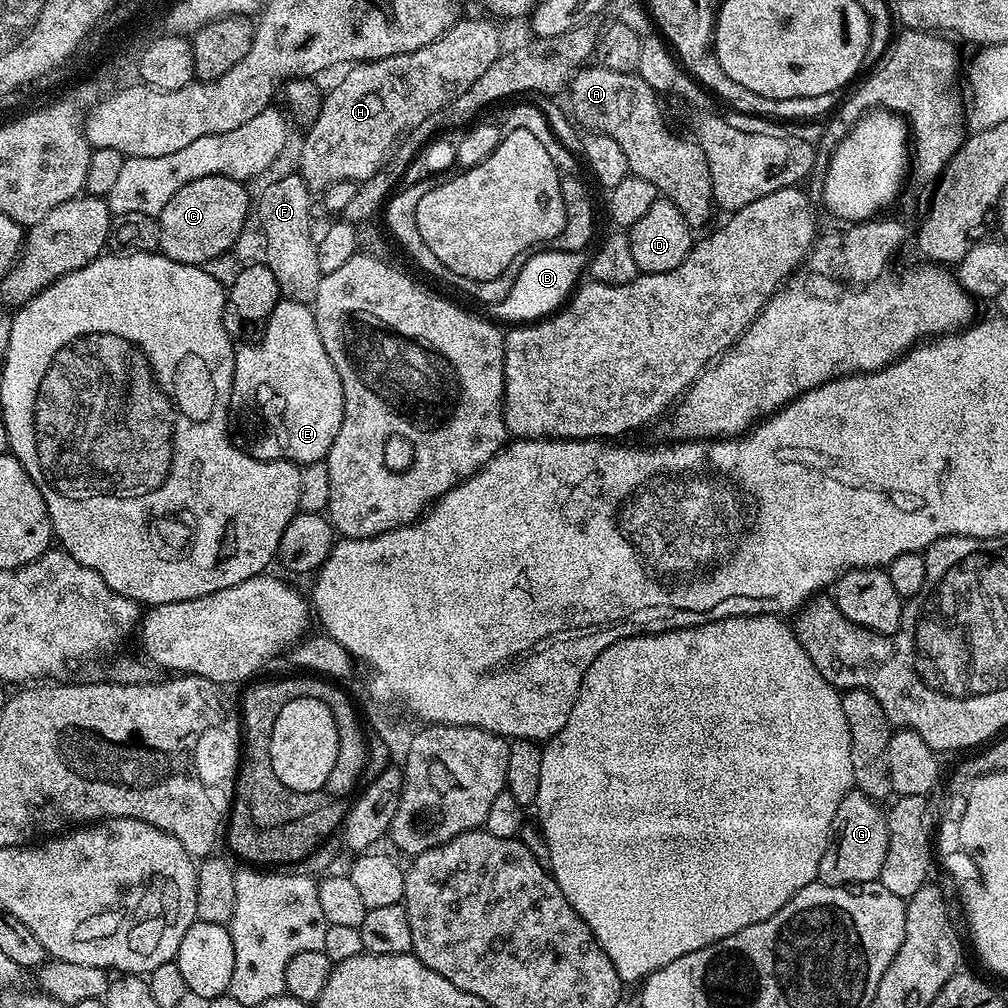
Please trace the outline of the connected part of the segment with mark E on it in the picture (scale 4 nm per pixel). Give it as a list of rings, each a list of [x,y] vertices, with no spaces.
[[[282,298],[263,321],[262,330],[276,330],[274,336],[278,338],[272,342],[276,348],[274,352],[282,352],[282,370],[278,370],[276,364],[268,364],[268,368],[262,370],[262,402],[266,408],[262,419],[266,422],[266,434],[263,434],[265,441],[258,446],[256,459],[288,460],[297,466],[327,461],[330,446],[334,446],[334,438],[338,438],[338,426],[342,426],[344,395],[338,370],[334,370],[334,362],[330,362],[330,354],[326,354],[326,346],[322,346],[315,311],[302,302]]]

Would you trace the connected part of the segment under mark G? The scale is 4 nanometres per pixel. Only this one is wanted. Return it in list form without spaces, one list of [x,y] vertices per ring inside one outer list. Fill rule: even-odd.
[[[853,790],[846,793],[836,815],[834,835],[820,863],[819,879],[825,884],[841,886],[859,886],[879,881],[889,842],[885,809],[862,792]]]

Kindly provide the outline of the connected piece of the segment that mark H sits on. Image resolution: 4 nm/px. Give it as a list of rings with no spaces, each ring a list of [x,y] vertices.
[[[457,19],[452,27],[447,28],[440,37],[413,52],[398,54],[381,60],[357,62],[347,69],[348,72],[329,92],[323,93],[320,115],[311,124],[311,131],[328,132],[328,140],[320,140],[316,145],[308,144],[304,148],[304,157],[300,160],[299,175],[304,177],[309,189],[323,190],[329,184],[354,180],[367,182],[390,158],[396,145],[405,138],[418,122],[425,121],[425,116],[434,108],[444,104],[449,96],[462,90],[470,90],[478,78],[501,56],[500,32],[496,29],[497,21]]]

